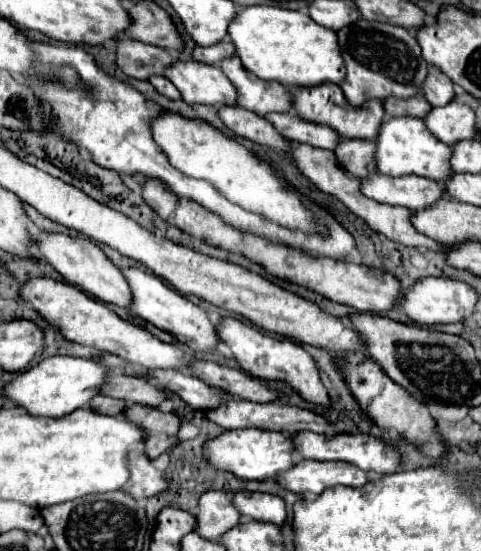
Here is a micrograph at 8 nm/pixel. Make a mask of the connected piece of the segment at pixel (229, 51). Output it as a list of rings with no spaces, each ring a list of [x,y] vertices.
[[[230,39],[218,43],[218,45],[212,45],[212,47],[196,47],[194,49],[194,59],[208,63],[208,65],[218,65],[224,59],[234,57],[234,55],[236,55],[236,47],[230,43]]]

